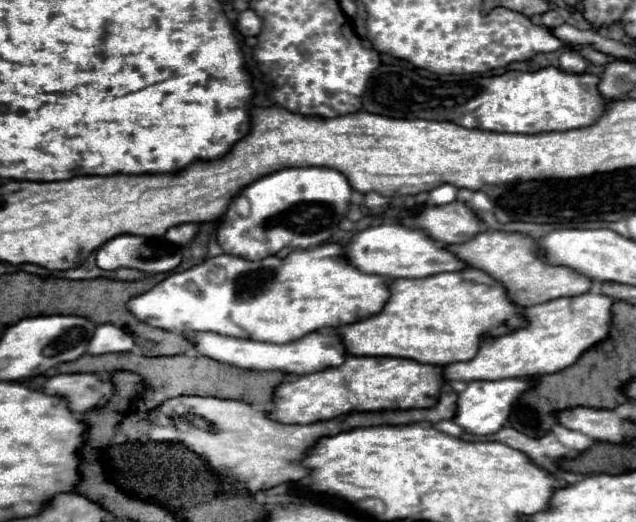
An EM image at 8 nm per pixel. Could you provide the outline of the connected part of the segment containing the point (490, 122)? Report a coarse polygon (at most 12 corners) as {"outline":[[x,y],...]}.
{"outline":[[382,64],[364,110],[492,132],[592,126],[600,76]]}

